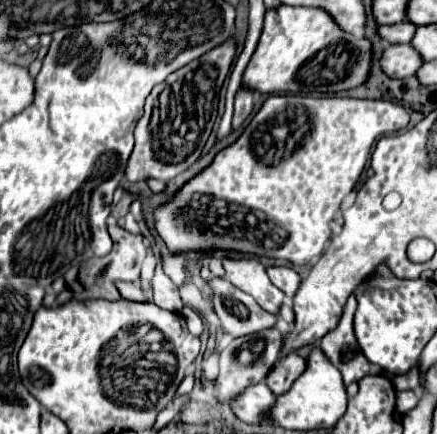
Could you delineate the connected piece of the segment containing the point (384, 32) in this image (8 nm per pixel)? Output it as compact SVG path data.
M407 20L401 24L387 24L387 26L377 26L377 36L383 38L389 44L407 44L411 42L417 26L409 24Z

